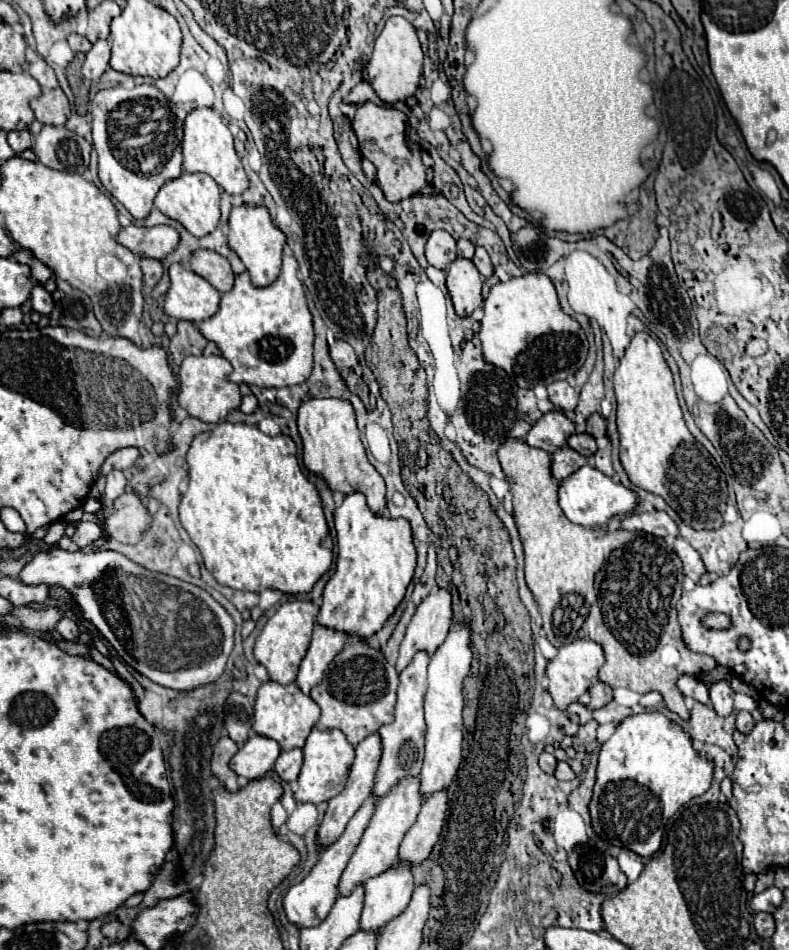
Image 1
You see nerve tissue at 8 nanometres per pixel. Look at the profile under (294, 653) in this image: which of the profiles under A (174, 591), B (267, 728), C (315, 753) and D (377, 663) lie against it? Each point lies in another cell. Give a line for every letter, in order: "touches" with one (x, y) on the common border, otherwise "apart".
A: apart
B: touches (280, 683)
C: apart
D: apart

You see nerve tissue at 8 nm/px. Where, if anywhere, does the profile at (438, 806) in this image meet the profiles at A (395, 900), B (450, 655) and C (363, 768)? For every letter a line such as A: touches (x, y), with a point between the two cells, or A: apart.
A: touches (405, 861)
B: touches (435, 792)
C: apart

